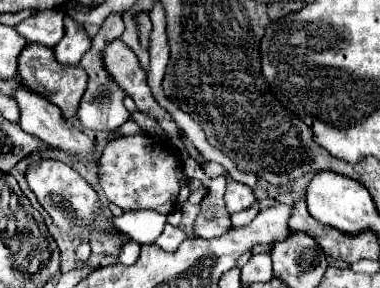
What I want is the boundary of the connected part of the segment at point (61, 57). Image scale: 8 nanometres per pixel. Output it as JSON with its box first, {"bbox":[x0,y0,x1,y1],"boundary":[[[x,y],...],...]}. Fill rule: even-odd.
{"bbox":[53,17,91,65],"boundary":[[[65,17],[65,35],[63,39],[53,47],[55,57],[63,65],[79,65],[81,57],[89,51],[91,39],[87,37],[85,29],[75,23],[71,17]]]}

